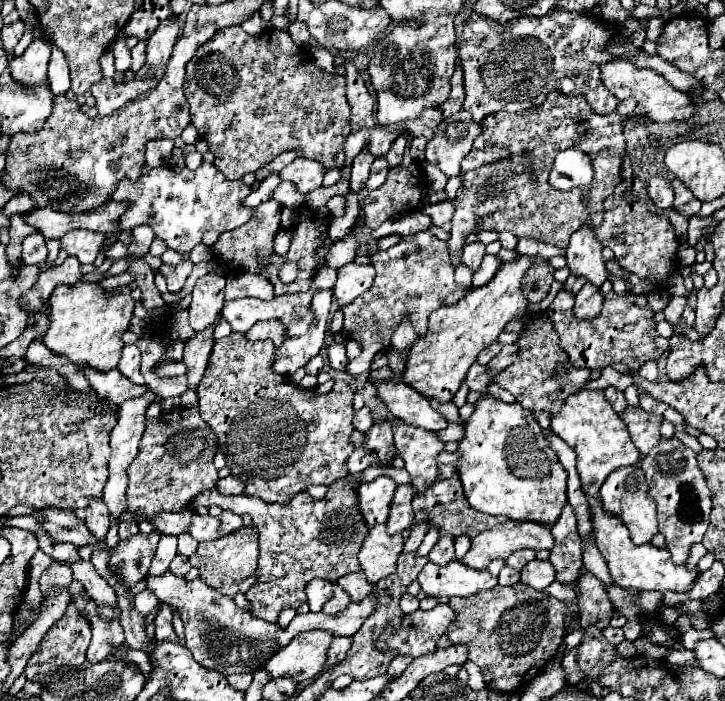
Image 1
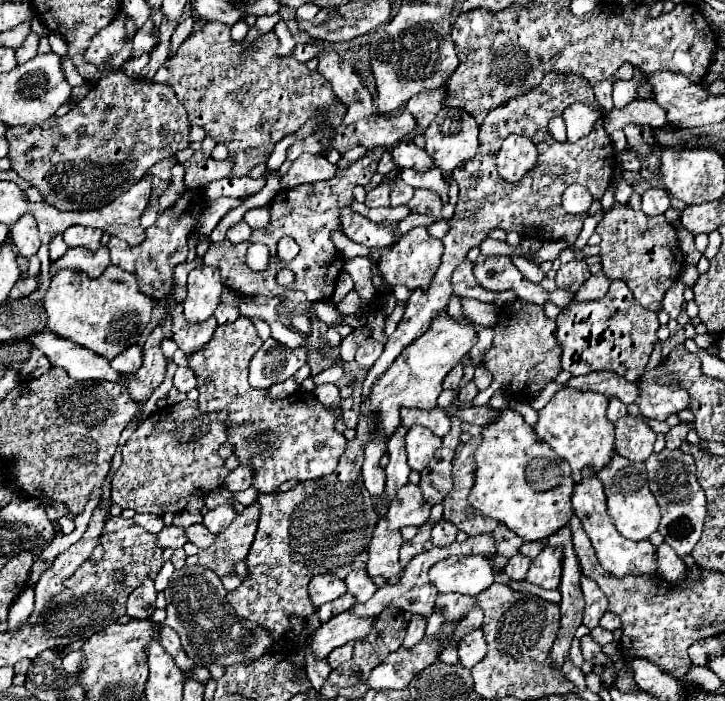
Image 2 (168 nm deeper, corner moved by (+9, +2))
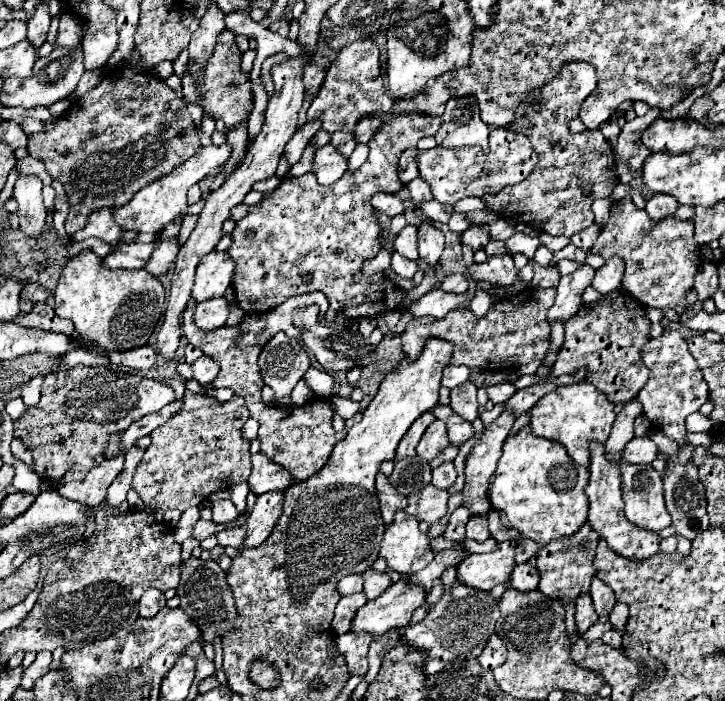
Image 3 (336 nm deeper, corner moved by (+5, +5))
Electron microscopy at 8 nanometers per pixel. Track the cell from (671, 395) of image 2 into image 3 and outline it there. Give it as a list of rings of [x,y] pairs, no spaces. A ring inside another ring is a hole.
[[[664,329],[664,333],[656,339],[650,339],[640,351],[644,365],[650,369],[648,383],[640,389],[638,399],[644,407],[644,415],[650,423],[678,443],[676,455],[666,455],[666,465],[686,465],[692,461],[694,445],[686,441],[686,417],[696,413],[708,401],[708,383],[704,381],[694,357],[688,351],[684,337],[676,329]]]

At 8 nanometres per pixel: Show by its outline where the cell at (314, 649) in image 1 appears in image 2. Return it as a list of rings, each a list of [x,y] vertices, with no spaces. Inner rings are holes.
[[[342,612],[314,630],[310,644],[312,654],[316,660],[322,660],[328,656],[328,652],[332,652],[332,648],[338,648],[346,642],[366,636],[370,628],[372,628],[372,618],[358,618],[350,612]]]

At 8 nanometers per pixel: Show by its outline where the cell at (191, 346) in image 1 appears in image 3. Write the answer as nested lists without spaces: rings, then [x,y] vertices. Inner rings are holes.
[[[214,297],[212,301],[198,303],[196,313],[194,313],[194,321],[200,329],[212,331],[212,329],[226,325],[228,313],[230,313],[230,303],[224,297]]]

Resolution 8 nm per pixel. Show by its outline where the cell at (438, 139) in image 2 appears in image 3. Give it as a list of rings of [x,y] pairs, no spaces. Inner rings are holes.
[[[472,95],[466,97],[452,97],[446,103],[446,111],[442,115],[442,127],[434,135],[440,147],[472,147],[478,145],[482,149],[488,149],[488,125],[480,119],[480,107]]]

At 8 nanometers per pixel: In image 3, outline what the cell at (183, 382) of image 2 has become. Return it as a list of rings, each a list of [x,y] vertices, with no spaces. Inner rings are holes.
[[[212,357],[198,359],[192,365],[192,369],[194,369],[194,379],[200,385],[210,385],[216,379],[216,375],[218,375],[218,365],[216,365],[216,361],[212,361]]]

